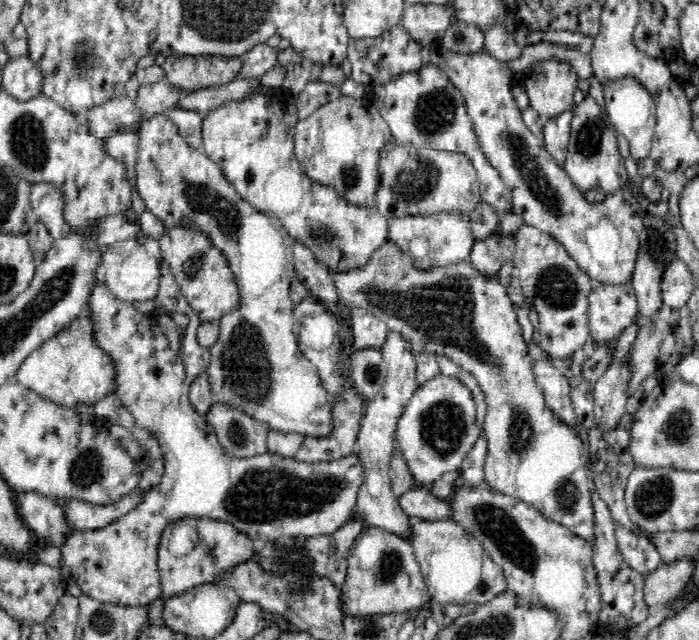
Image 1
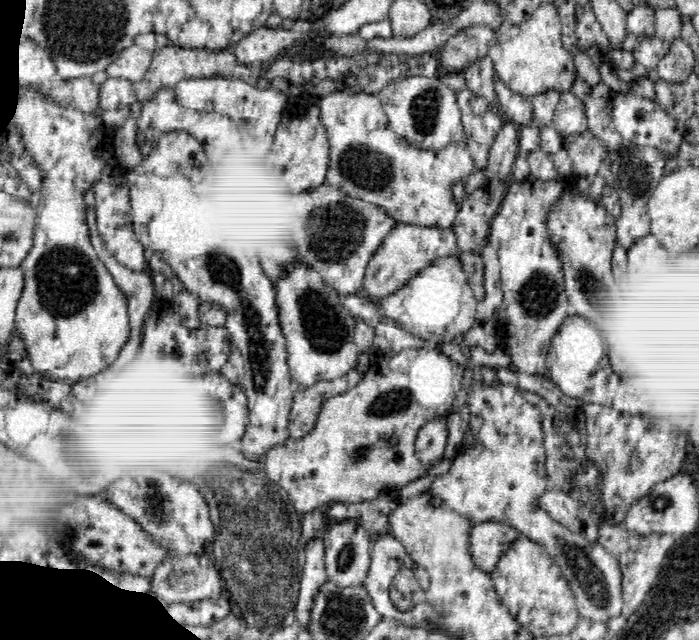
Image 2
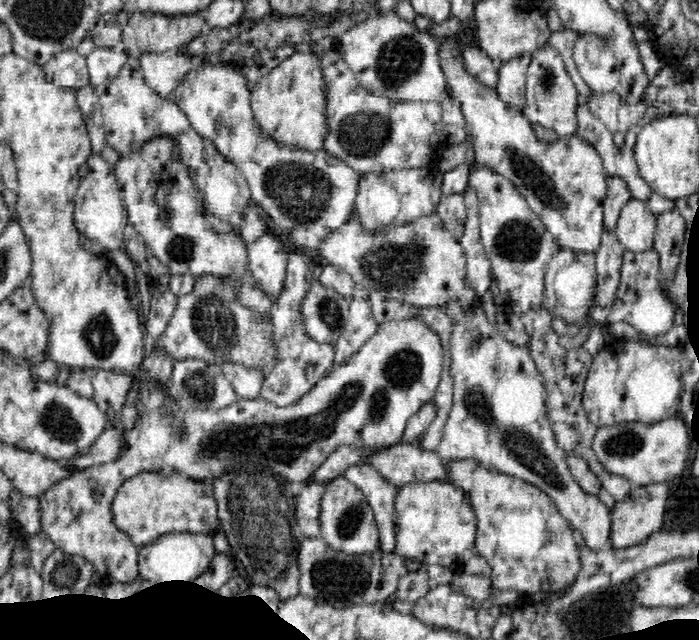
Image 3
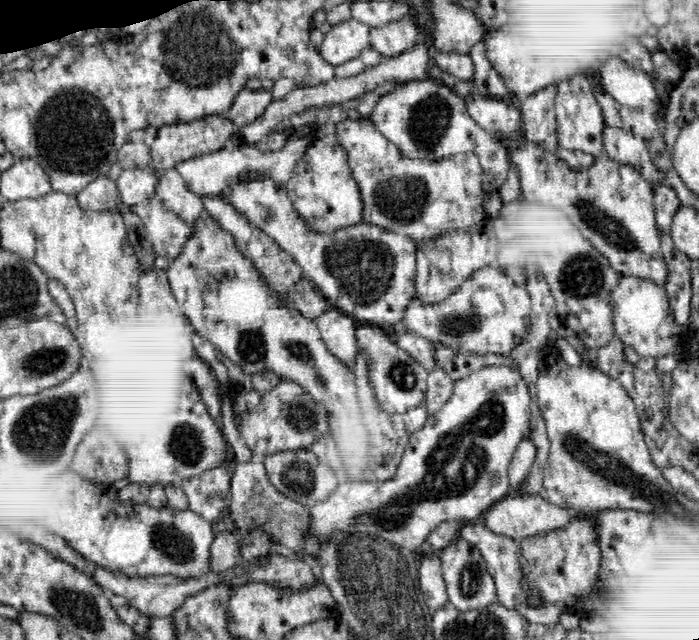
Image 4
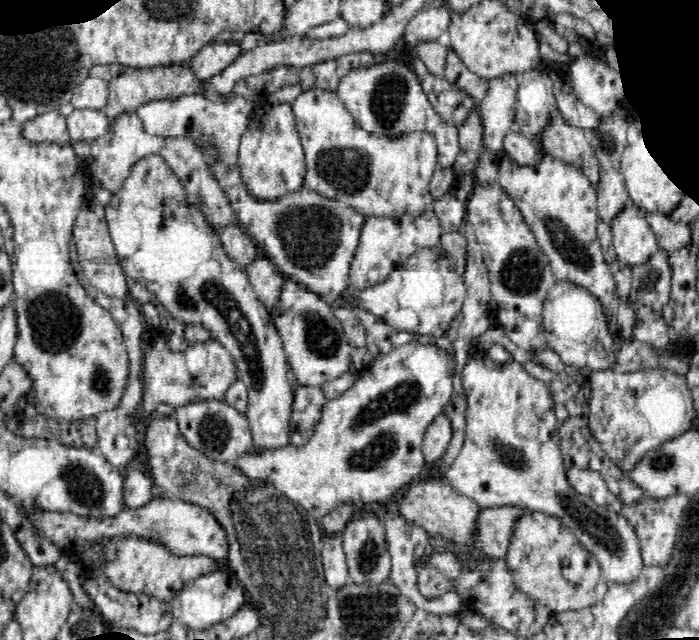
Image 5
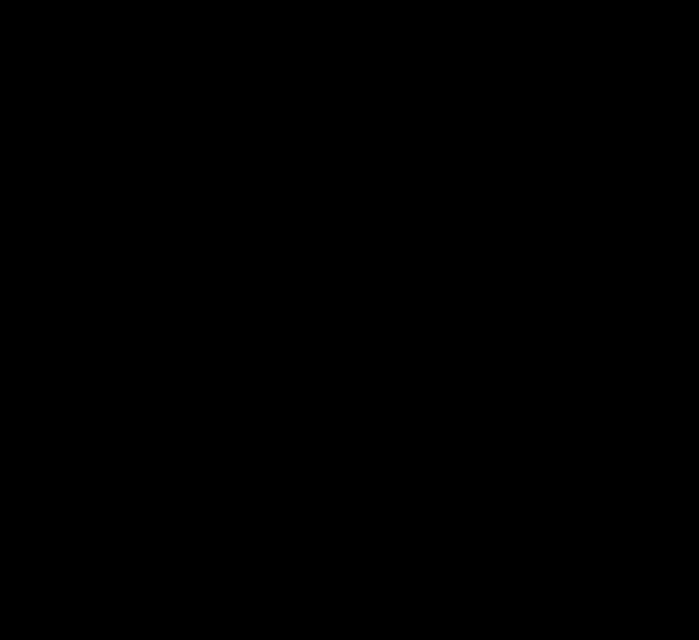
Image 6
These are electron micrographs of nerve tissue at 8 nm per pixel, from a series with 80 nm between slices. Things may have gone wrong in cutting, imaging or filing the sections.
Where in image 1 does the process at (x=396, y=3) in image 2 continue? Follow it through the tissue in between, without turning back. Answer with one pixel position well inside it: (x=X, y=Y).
(x=429, y=24)

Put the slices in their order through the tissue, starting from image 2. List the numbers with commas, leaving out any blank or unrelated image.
2, 5, 4, 3, 1

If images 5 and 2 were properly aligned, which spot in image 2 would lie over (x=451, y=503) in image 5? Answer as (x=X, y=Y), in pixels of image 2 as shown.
(x=435, y=514)

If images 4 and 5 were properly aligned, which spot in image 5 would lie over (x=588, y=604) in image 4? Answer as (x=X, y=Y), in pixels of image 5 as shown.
(x=482, y=596)

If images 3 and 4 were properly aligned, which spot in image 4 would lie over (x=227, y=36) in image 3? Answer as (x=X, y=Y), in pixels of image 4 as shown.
(x=256, y=128)

